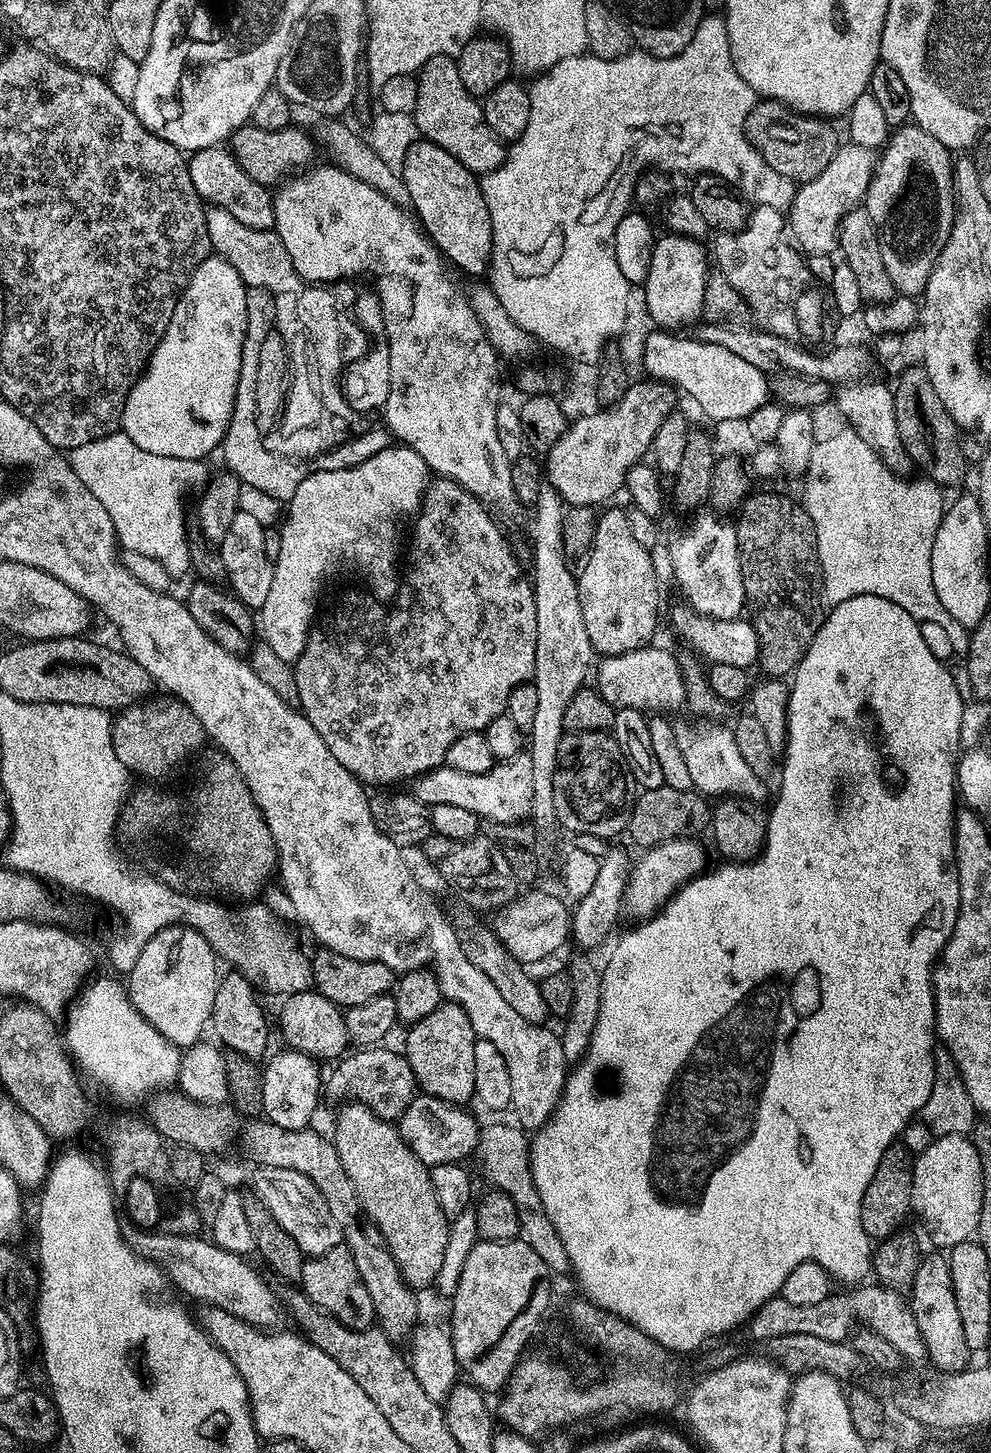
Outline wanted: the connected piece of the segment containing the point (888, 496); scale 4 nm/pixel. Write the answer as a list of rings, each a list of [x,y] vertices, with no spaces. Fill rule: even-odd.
[[[841,427],[841,432],[819,441],[810,456],[808,471],[802,476],[804,498],[802,505],[813,522],[816,531],[816,548],[823,576],[823,599],[835,606],[862,594],[874,594],[902,606],[906,614],[915,620],[948,628],[948,644],[960,654],[967,653],[969,629],[954,622],[950,614],[938,602],[934,590],[934,578],[930,570],[930,558],[934,550],[934,534],[944,517],[945,493],[939,484],[921,478],[911,484],[903,475],[891,472],[882,458],[851,427]]]

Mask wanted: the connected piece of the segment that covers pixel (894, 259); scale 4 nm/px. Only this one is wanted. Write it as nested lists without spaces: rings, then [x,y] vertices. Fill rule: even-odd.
[[[915,122],[897,127],[878,156],[876,175],[862,201],[874,218],[882,262],[897,293],[919,297],[936,265],[936,259],[950,238],[956,217],[952,193],[953,153],[934,134],[926,134]]]

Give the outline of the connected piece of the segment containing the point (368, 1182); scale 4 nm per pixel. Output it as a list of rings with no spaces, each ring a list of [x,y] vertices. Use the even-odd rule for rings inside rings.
[[[344,1102],[339,1108],[334,1143],[338,1150],[338,1158],[342,1162],[342,1170],[346,1170],[346,1178],[350,1178],[354,1194],[358,1194],[361,1213],[370,1221],[371,1227],[379,1230],[409,1288],[432,1288],[437,1283],[443,1254],[446,1252],[450,1220],[442,1214],[438,1198],[434,1198],[434,1186],[430,1186],[428,1173],[429,1165],[418,1159],[414,1150],[410,1150],[407,1142],[400,1137],[399,1127],[395,1123],[383,1120],[364,1104]]]

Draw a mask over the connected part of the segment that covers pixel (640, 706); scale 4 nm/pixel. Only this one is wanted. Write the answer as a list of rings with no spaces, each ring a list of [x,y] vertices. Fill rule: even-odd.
[[[647,644],[626,654],[603,657],[597,665],[596,689],[615,708],[632,708],[648,712],[650,708],[671,712],[685,705],[685,682],[679,657],[668,649]]]

